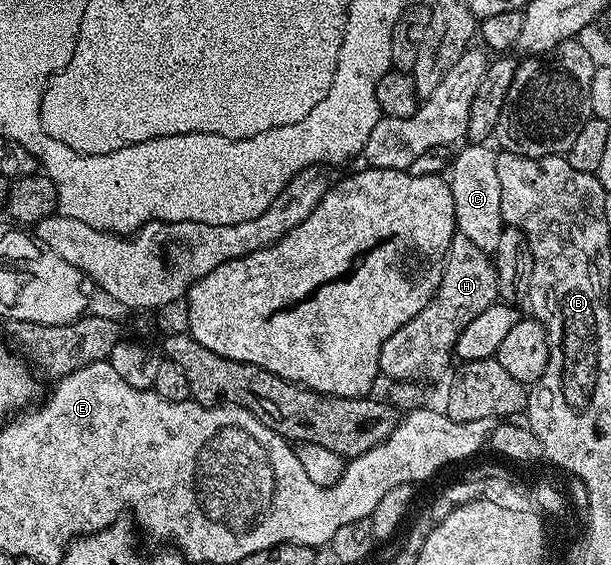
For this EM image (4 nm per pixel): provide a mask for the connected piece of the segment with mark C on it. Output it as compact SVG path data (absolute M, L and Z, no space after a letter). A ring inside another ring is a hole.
M488 144L461 145L451 159L447 179L454 196L458 233L466 236L470 244L478 244L478 248L486 252L495 252L498 248L498 236L502 236L505 224L502 216L502 184L498 184L497 151L490 147Z

